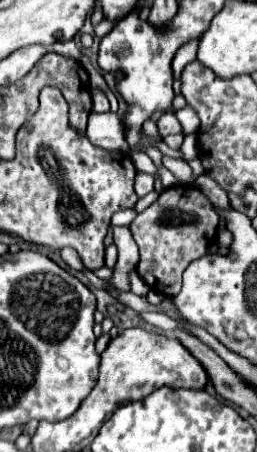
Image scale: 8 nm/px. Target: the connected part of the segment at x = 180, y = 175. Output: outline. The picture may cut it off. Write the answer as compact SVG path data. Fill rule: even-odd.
M168 156L163 157L162 163L170 169L180 184L192 185L195 183L196 177L194 177L192 168L188 163Z

